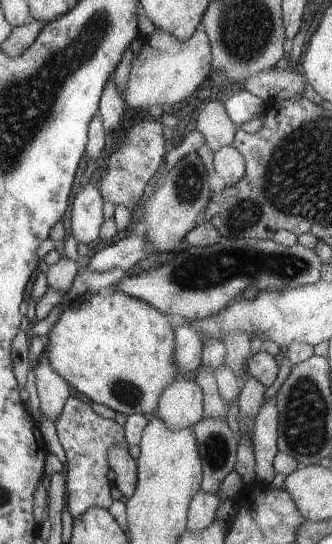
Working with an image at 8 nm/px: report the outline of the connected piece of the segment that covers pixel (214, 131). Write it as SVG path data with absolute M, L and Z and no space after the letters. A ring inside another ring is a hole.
M214 94L198 106L197 128L213 152L230 146L237 130L226 115L223 102Z

